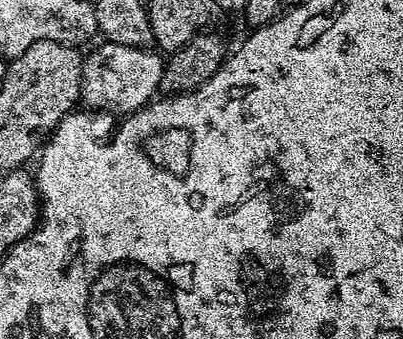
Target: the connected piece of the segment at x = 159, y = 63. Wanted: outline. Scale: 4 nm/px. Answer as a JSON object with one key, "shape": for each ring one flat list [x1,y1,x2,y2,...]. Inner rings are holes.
{"shape":[[101,42,97,51,87,52,82,69,80,97,83,106,104,113,131,115,157,98,165,60,155,50]]}

